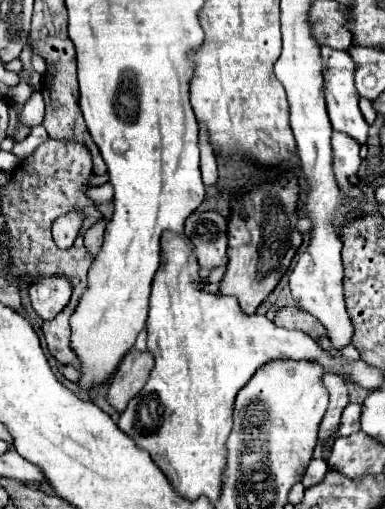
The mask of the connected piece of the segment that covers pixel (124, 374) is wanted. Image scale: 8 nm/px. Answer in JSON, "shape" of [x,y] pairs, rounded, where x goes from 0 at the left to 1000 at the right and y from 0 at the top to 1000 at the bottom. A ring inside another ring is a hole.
{"shape":[[[338,688],[322,707],[312,711],[312,723],[301,727],[275,786],[281,794],[312,813],[322,809],[322,802],[332,798],[332,790],[374,762],[374,754],[384,750],[390,727],[400,719],[400,703],[390,699],[390,692],[358,692],[358,688]]]}

